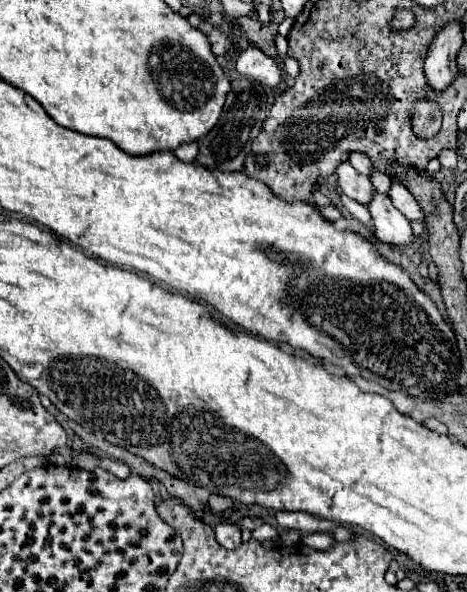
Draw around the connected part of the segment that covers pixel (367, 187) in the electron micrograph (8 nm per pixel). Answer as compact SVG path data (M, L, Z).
M341 161L341 165L337 165L337 169L335 169L335 175L337 175L337 185L341 187L341 191L347 197L351 197L363 205L369 203L371 191L373 191L369 177L359 175L357 169L349 161Z

